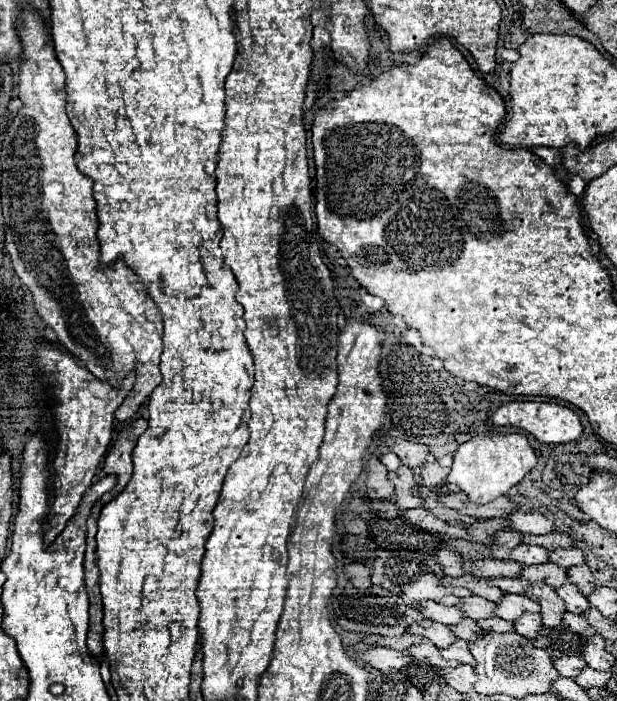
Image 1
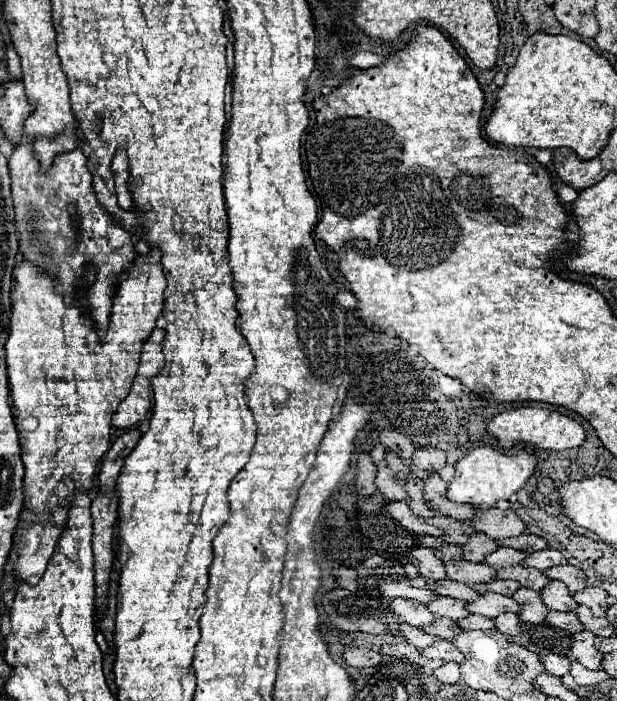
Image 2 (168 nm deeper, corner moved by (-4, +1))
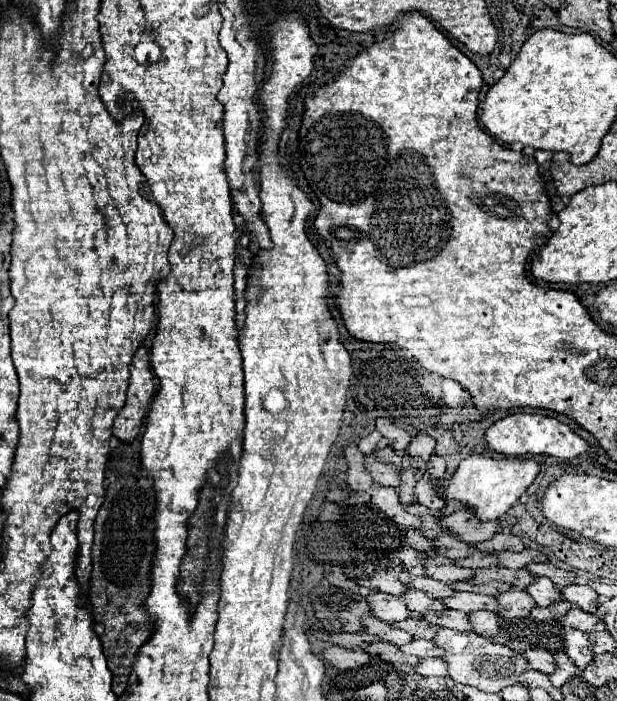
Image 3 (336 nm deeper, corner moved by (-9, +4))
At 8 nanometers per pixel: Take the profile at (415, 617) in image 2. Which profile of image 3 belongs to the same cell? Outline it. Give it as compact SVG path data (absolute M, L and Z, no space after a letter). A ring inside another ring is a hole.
M367 593L365 599L371 607L371 615L385 623L395 623L409 617L407 607L403 607L403 601L399 597L387 593Z

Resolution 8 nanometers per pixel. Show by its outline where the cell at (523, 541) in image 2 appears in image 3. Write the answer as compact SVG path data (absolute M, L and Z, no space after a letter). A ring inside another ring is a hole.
M497 533L495 537L487 539L487 541L481 541L475 545L477 551L483 551L483 553L493 553L493 551L501 551L501 549L507 549L507 551L523 551L523 543L519 537L511 535L511 533Z

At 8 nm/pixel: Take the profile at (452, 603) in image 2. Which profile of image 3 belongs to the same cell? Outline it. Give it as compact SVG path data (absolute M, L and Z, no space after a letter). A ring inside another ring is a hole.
M411 587L401 595L401 599L405 601L407 609L409 609L411 613L417 613L417 615L439 613L441 609L445 609L445 605L443 605L439 599L435 599L435 597L427 595L427 593L423 593L423 591L411 589Z

